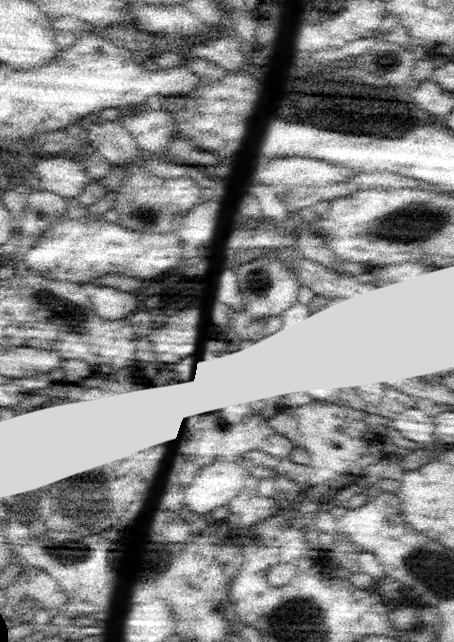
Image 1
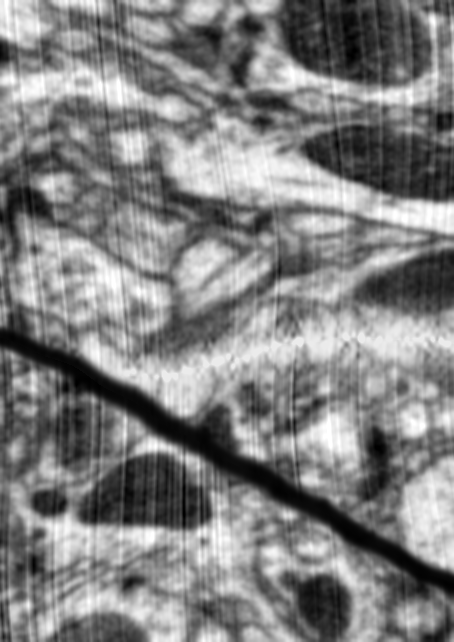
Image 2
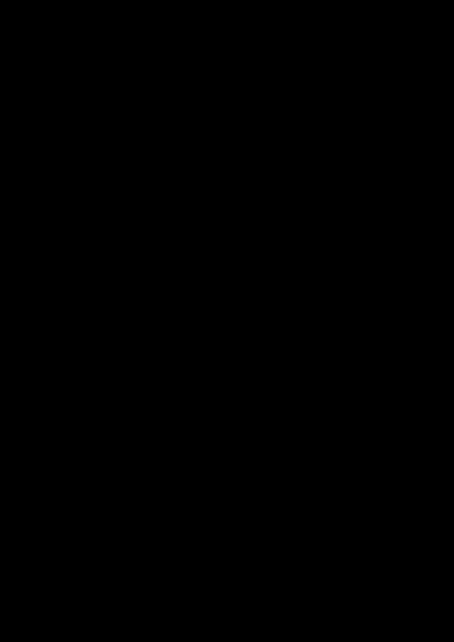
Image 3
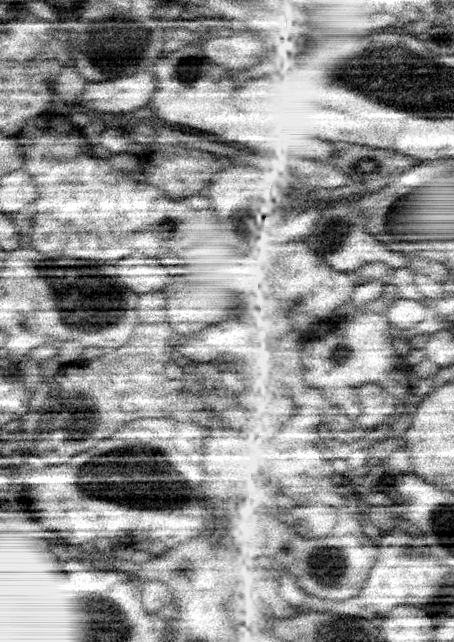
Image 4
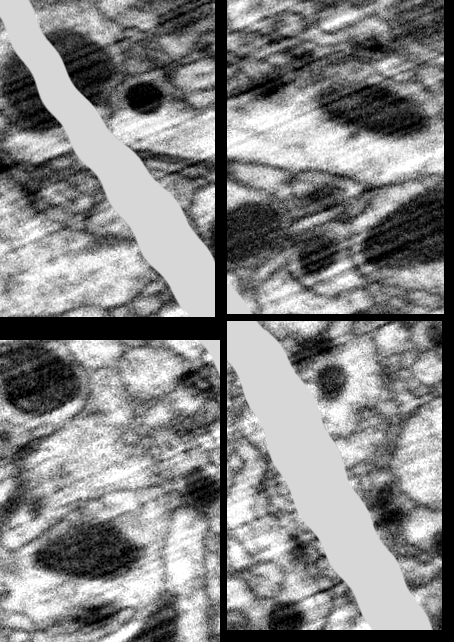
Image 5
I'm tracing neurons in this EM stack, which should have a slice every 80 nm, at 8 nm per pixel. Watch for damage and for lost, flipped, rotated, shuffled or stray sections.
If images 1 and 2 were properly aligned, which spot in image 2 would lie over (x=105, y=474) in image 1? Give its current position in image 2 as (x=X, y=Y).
(x=104, y=415)

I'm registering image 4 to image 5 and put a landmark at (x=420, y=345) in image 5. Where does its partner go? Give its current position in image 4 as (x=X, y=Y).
(x=436, y=327)

